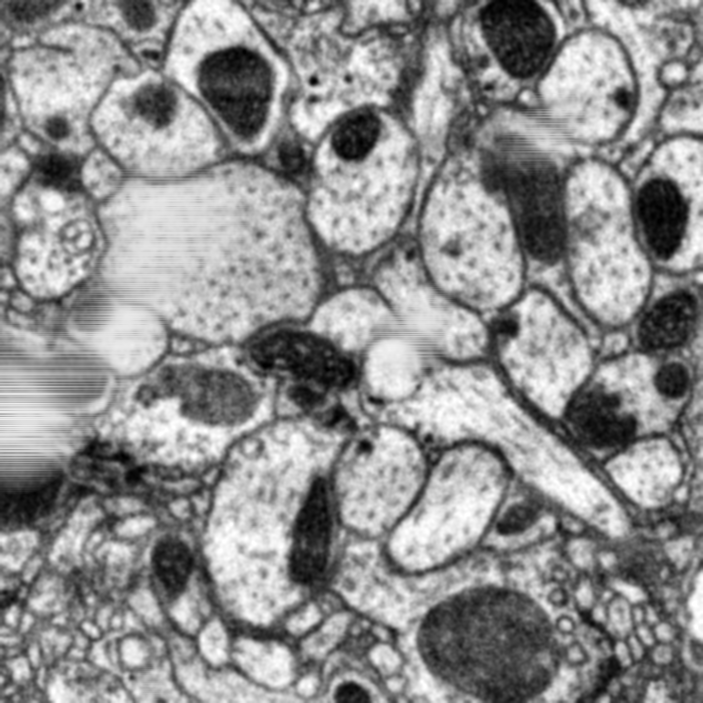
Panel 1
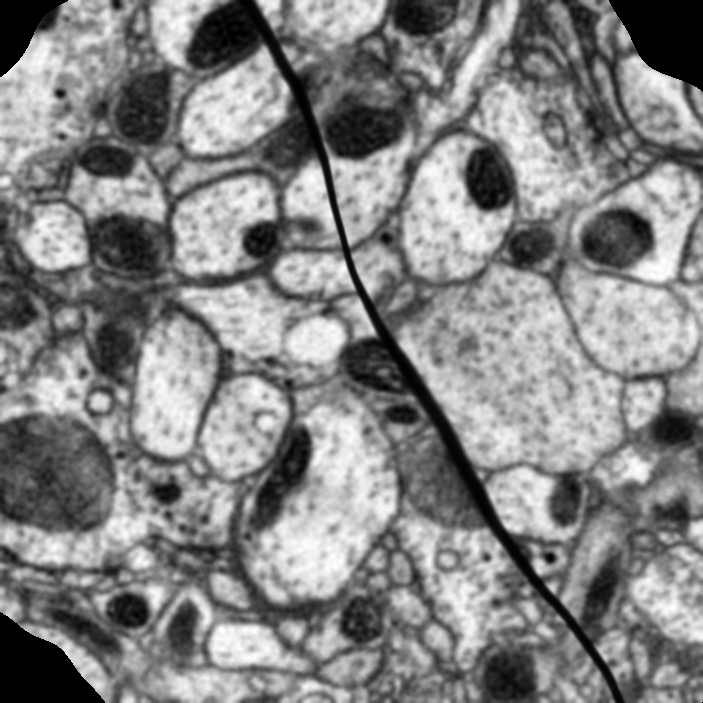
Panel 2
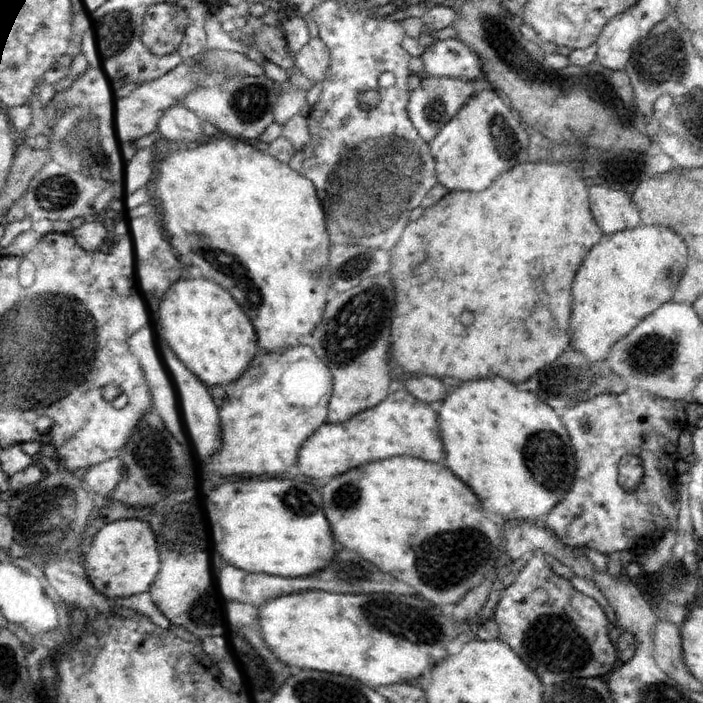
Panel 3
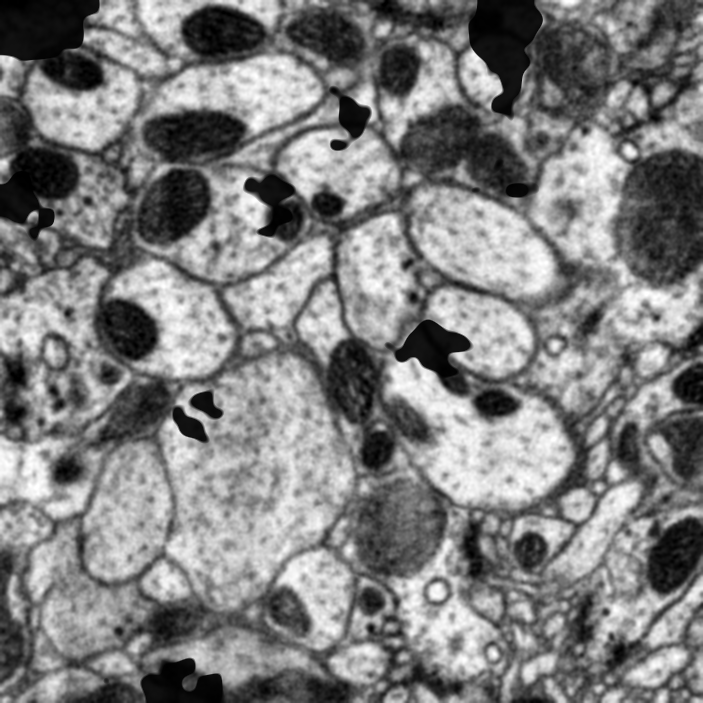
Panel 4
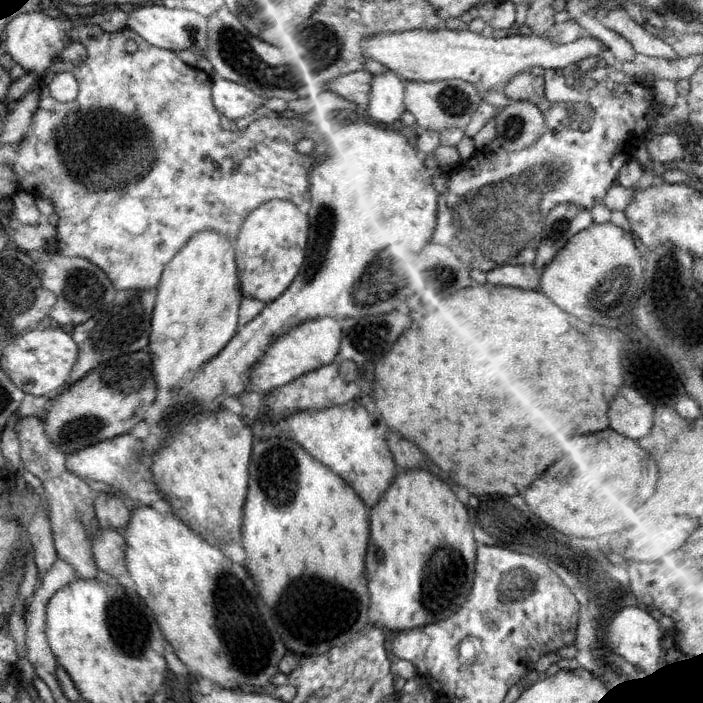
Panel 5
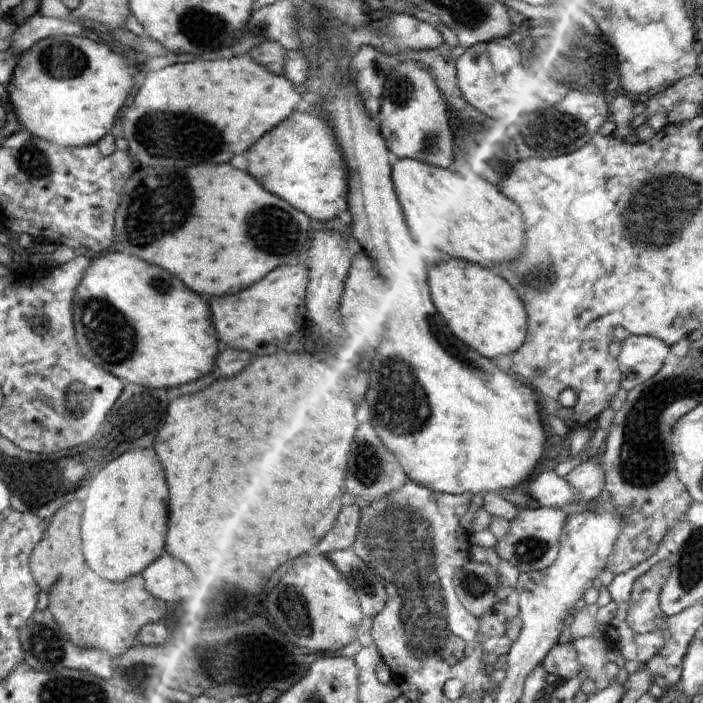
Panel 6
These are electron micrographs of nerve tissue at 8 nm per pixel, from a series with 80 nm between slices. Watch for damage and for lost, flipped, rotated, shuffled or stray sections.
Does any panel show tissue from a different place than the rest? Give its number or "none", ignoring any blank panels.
none

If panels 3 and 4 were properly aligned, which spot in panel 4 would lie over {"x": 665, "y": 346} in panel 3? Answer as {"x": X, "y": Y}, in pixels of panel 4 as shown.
{"x": 63, "y": 477}

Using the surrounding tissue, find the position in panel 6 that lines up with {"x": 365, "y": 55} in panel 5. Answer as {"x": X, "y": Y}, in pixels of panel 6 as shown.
{"x": 618, "y": 495}

